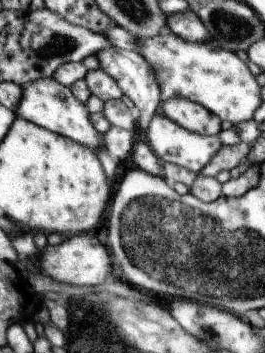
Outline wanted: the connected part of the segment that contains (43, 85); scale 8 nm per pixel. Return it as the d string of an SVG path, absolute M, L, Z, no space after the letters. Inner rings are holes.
M52 77L51 79L37 80L29 87L23 88L24 98L17 112L18 117L68 137L74 142L79 142L95 153L106 148L106 136L94 126L90 108L81 102L69 87L60 84Z

